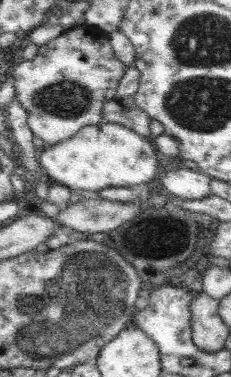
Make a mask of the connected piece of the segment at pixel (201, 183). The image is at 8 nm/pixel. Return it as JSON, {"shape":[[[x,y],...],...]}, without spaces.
{"shape":[[[174,169],[165,173],[161,184],[171,195],[181,200],[201,200],[212,196],[211,177],[193,169]]]}

